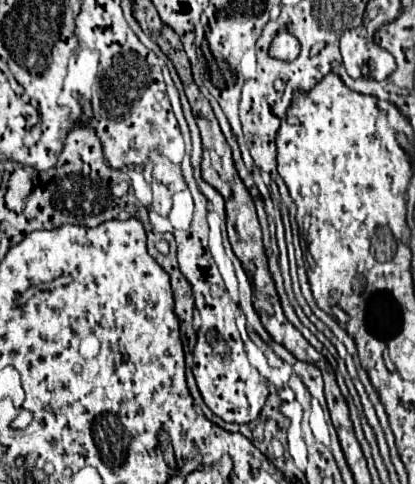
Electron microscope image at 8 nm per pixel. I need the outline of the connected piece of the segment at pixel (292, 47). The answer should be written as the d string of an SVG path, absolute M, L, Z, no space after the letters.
M279 30L269 46L269 56L291 62L297 58L299 50L301 50L301 46L299 46L297 38L289 30Z

